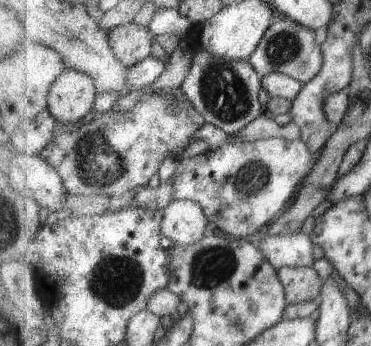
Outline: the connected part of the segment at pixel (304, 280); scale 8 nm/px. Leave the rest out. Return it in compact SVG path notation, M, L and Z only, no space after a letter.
M282 267L278 270L279 279L286 286L288 304L302 304L303 302L315 302L322 294L321 277L313 269Z

